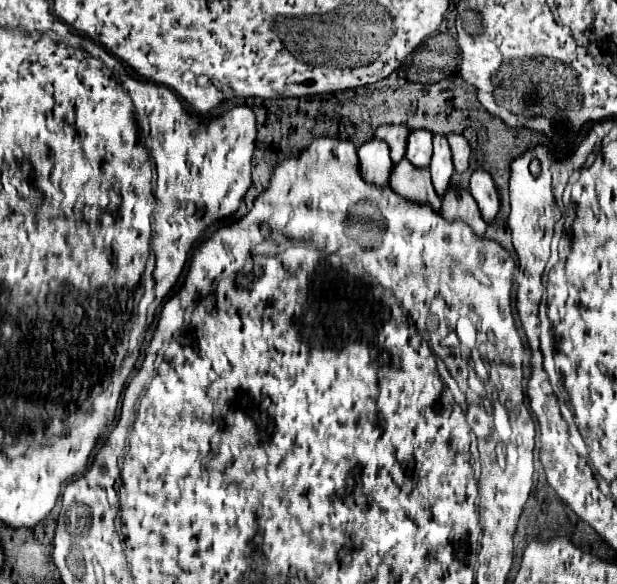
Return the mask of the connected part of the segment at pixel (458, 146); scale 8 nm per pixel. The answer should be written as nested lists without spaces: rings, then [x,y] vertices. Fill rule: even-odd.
[[[446,134],[446,140],[448,140],[448,146],[452,150],[454,170],[458,174],[466,172],[468,166],[470,166],[470,146],[468,146],[468,142],[460,134]]]

